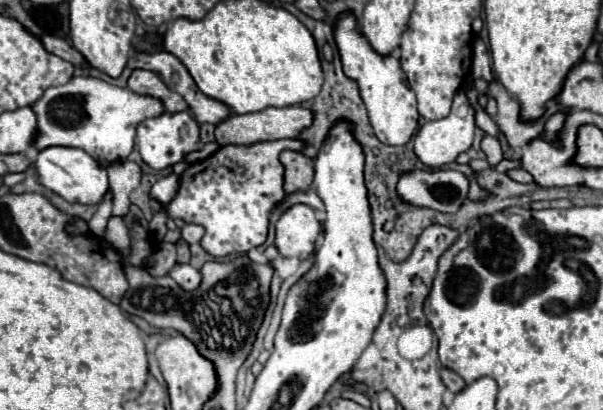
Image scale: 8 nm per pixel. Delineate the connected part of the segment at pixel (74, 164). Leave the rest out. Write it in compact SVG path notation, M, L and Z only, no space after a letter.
M47 146L39 150L33 170L37 174L37 182L65 198L67 202L79 202L79 204L99 204L109 190L107 172L101 164L97 164L87 152L81 148L69 148L69 146Z

